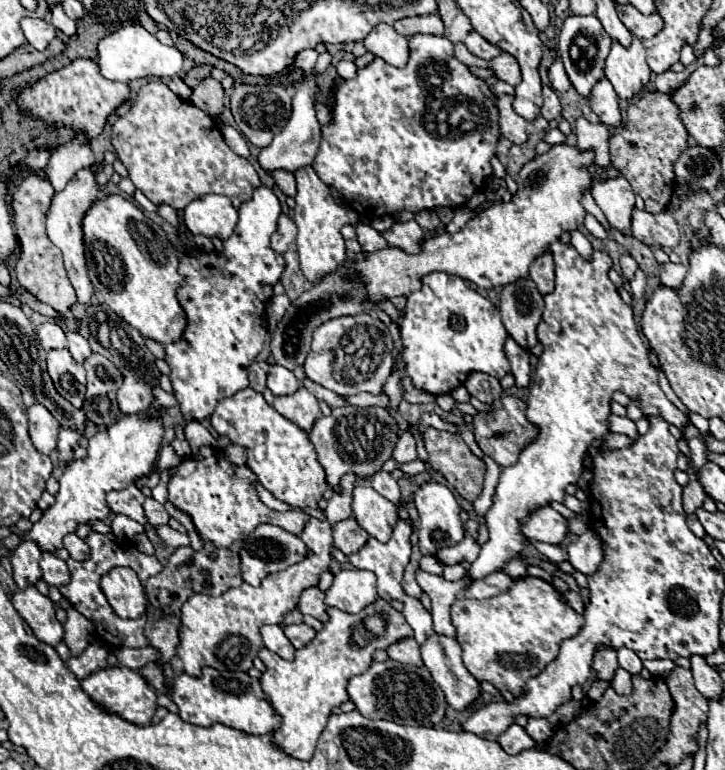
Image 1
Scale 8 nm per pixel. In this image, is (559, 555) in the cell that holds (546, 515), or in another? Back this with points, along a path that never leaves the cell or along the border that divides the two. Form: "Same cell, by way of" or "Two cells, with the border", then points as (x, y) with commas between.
Two cells, with the border (530, 541), (538, 540), (539, 542), (554, 544), (555, 546), (561, 546)

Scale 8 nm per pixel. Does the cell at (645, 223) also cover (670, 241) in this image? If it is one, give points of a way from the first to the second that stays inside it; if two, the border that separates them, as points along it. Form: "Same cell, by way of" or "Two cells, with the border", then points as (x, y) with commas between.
Same cell, by way of (664, 233)

